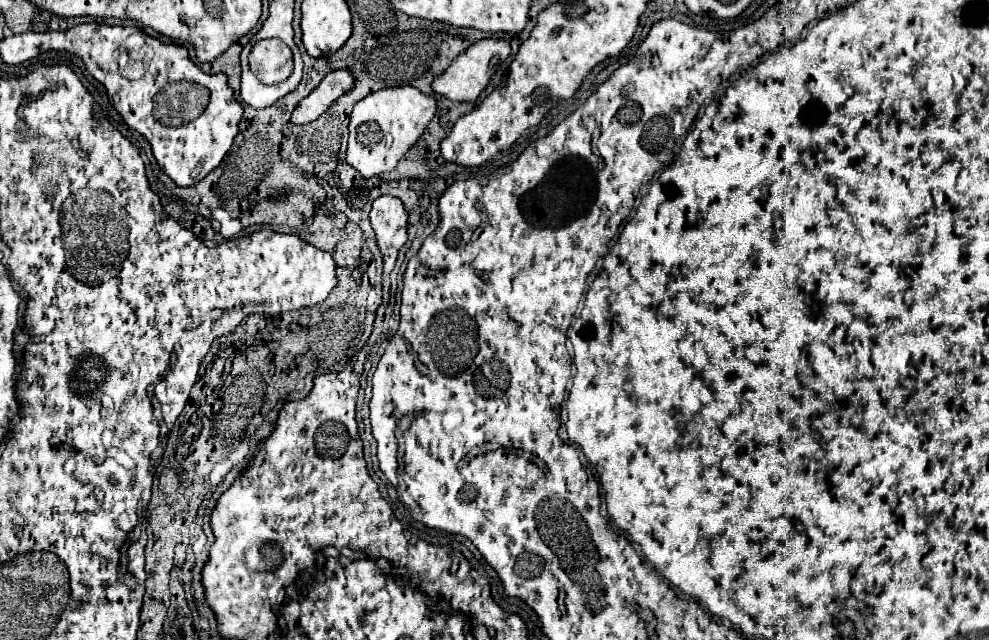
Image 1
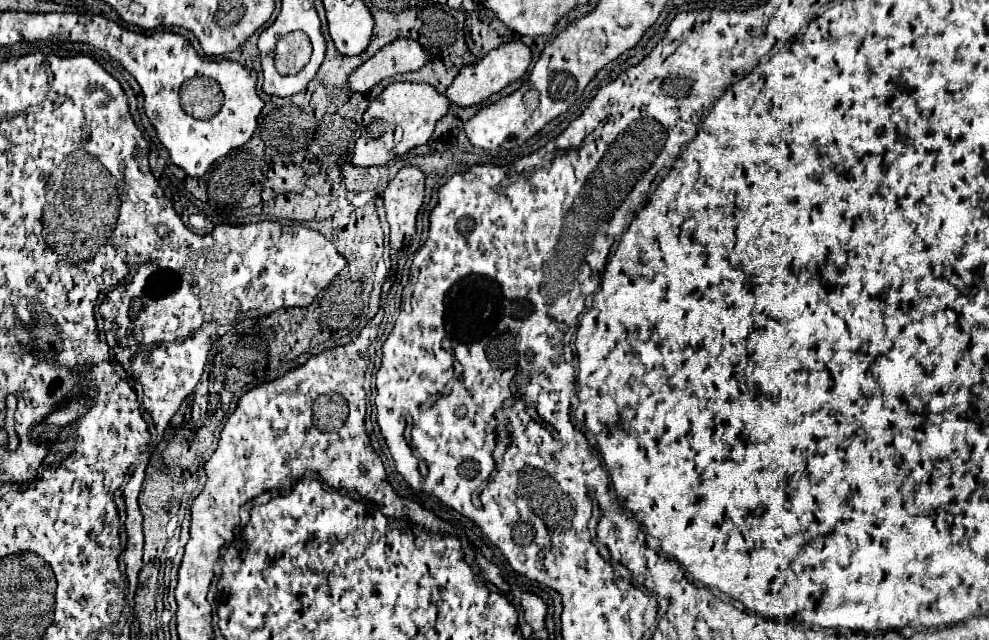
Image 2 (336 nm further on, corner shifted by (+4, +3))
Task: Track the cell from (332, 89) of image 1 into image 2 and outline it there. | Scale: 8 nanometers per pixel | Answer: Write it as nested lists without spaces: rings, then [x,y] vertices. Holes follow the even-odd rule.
[[[399,38],[399,40],[391,42],[389,46],[381,48],[367,62],[363,62],[349,76],[349,88],[351,88],[351,92],[369,92],[383,78],[389,78],[389,76],[401,74],[401,72],[419,70],[421,66],[429,64],[431,60],[433,60],[431,52],[425,50],[417,40]]]

